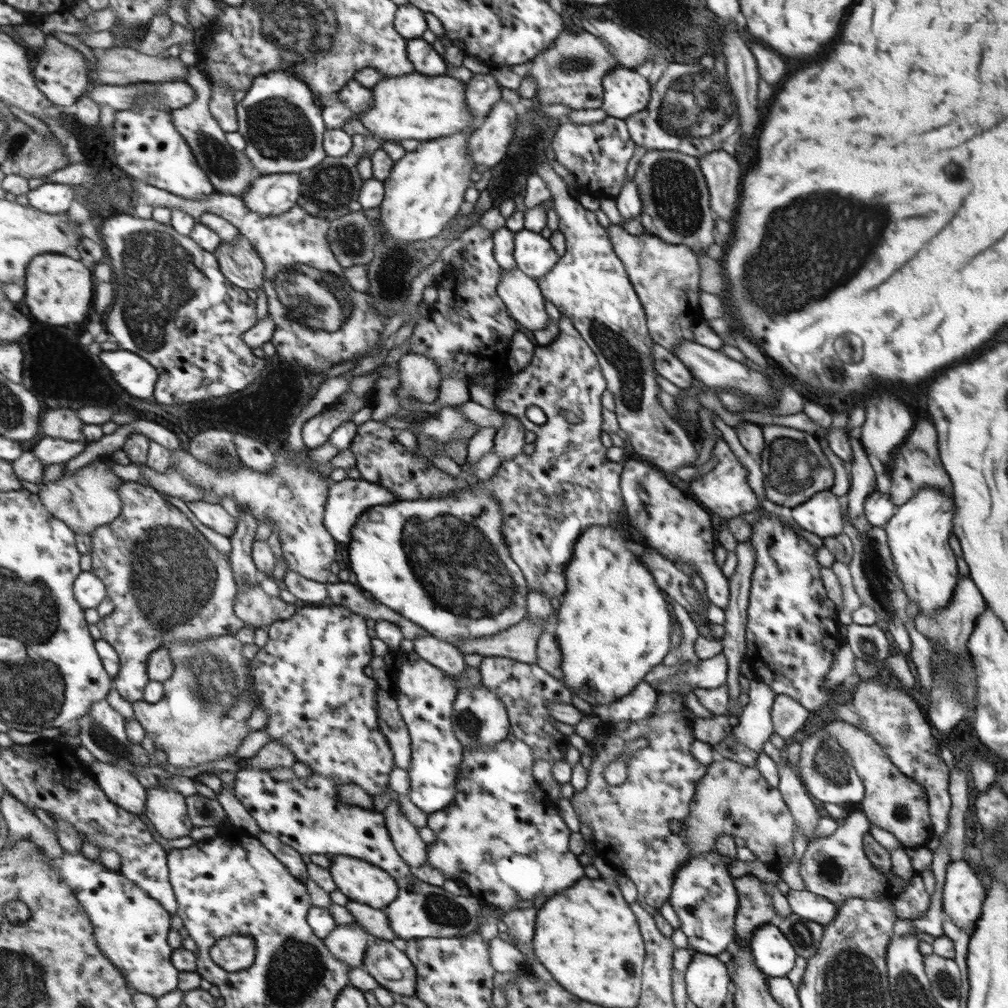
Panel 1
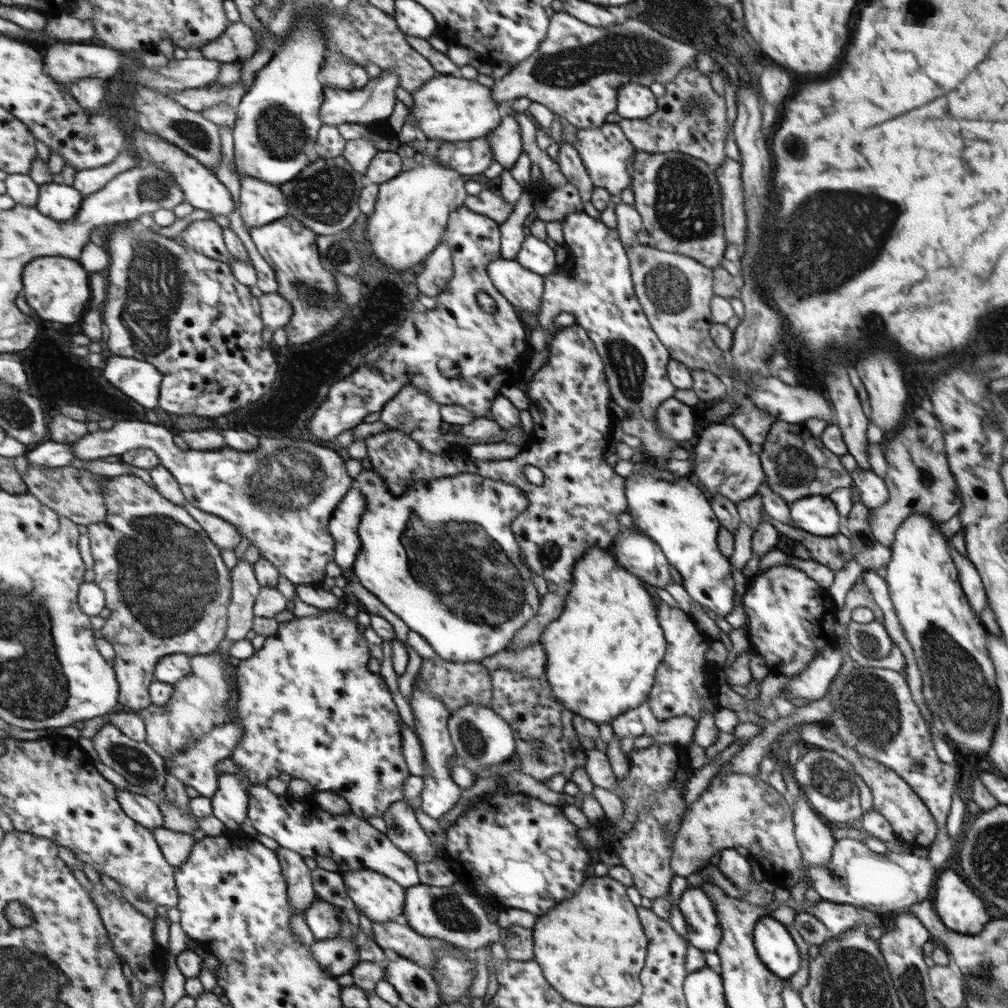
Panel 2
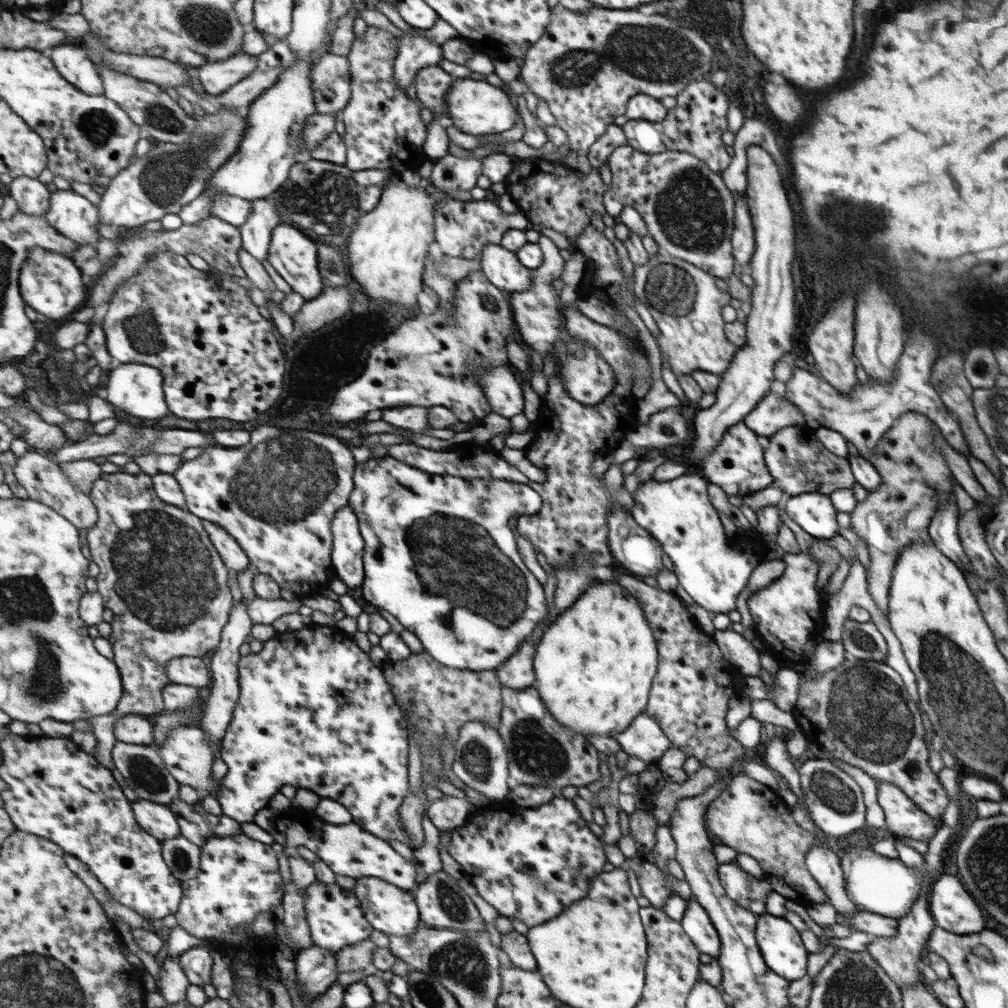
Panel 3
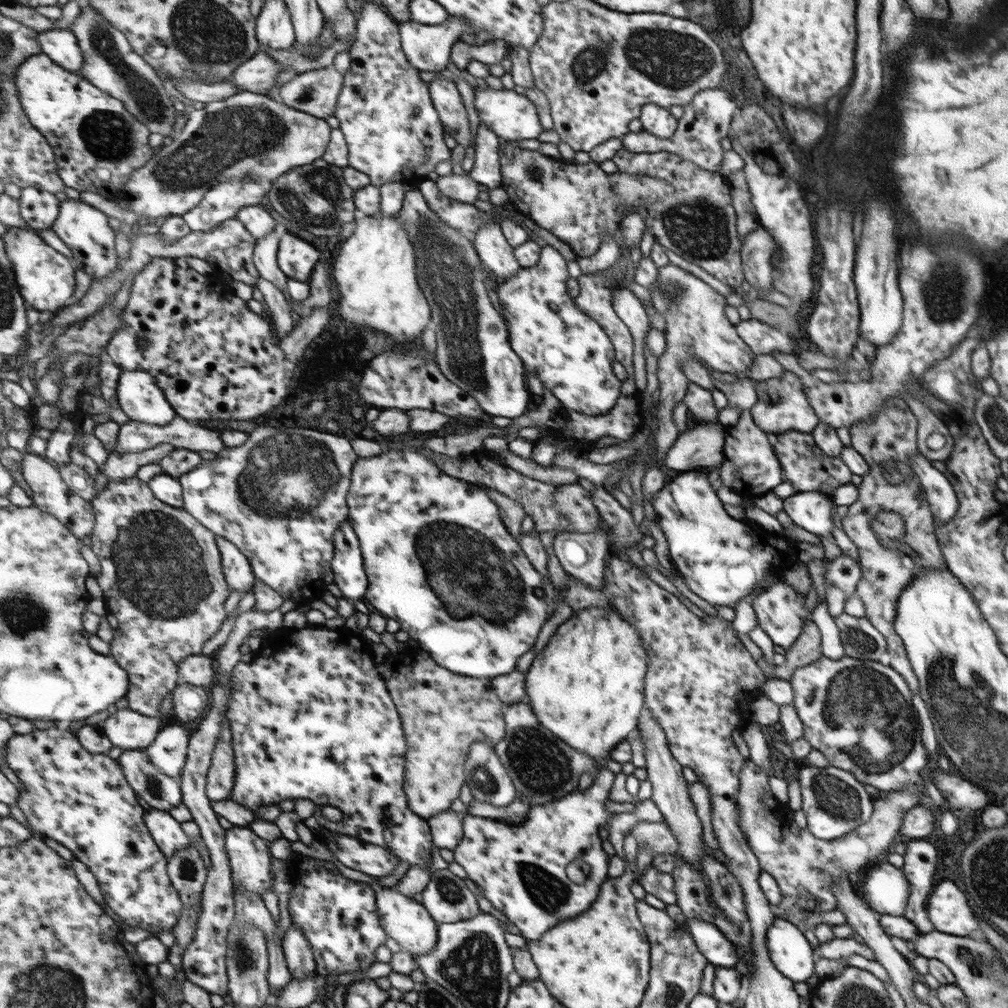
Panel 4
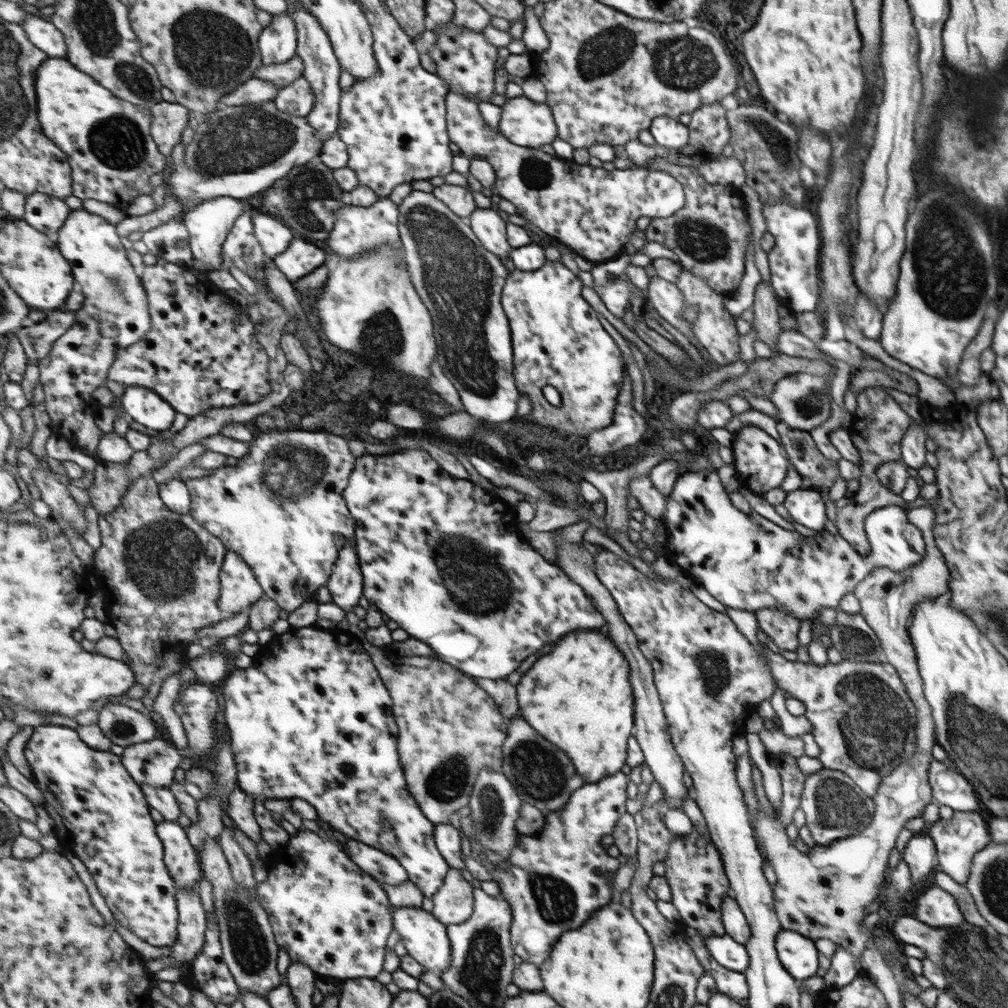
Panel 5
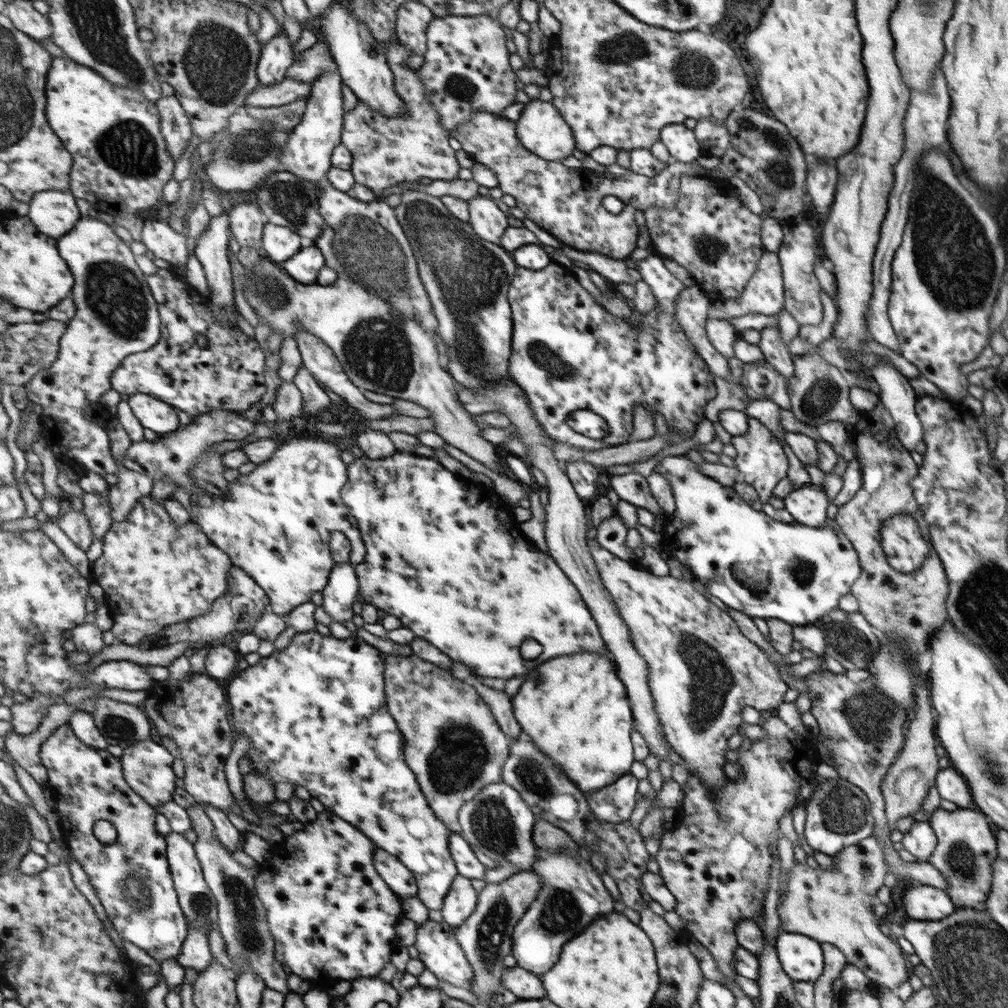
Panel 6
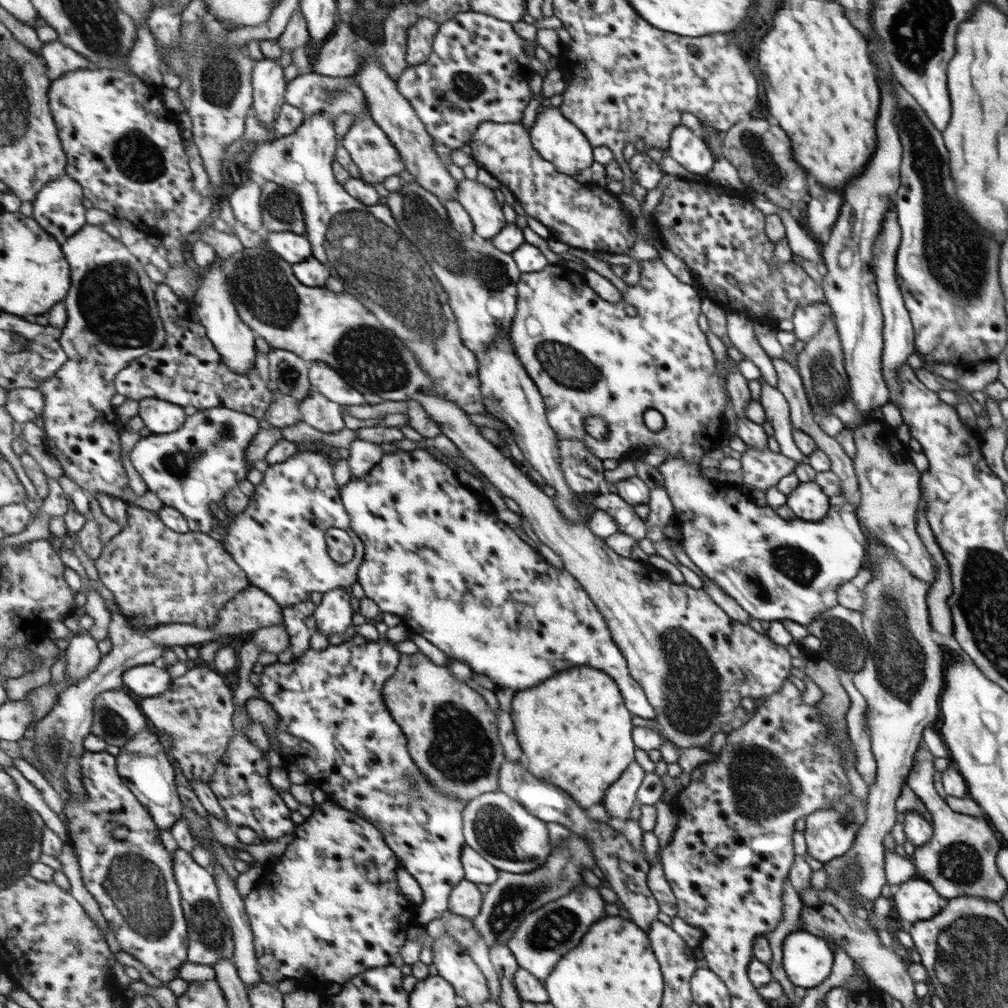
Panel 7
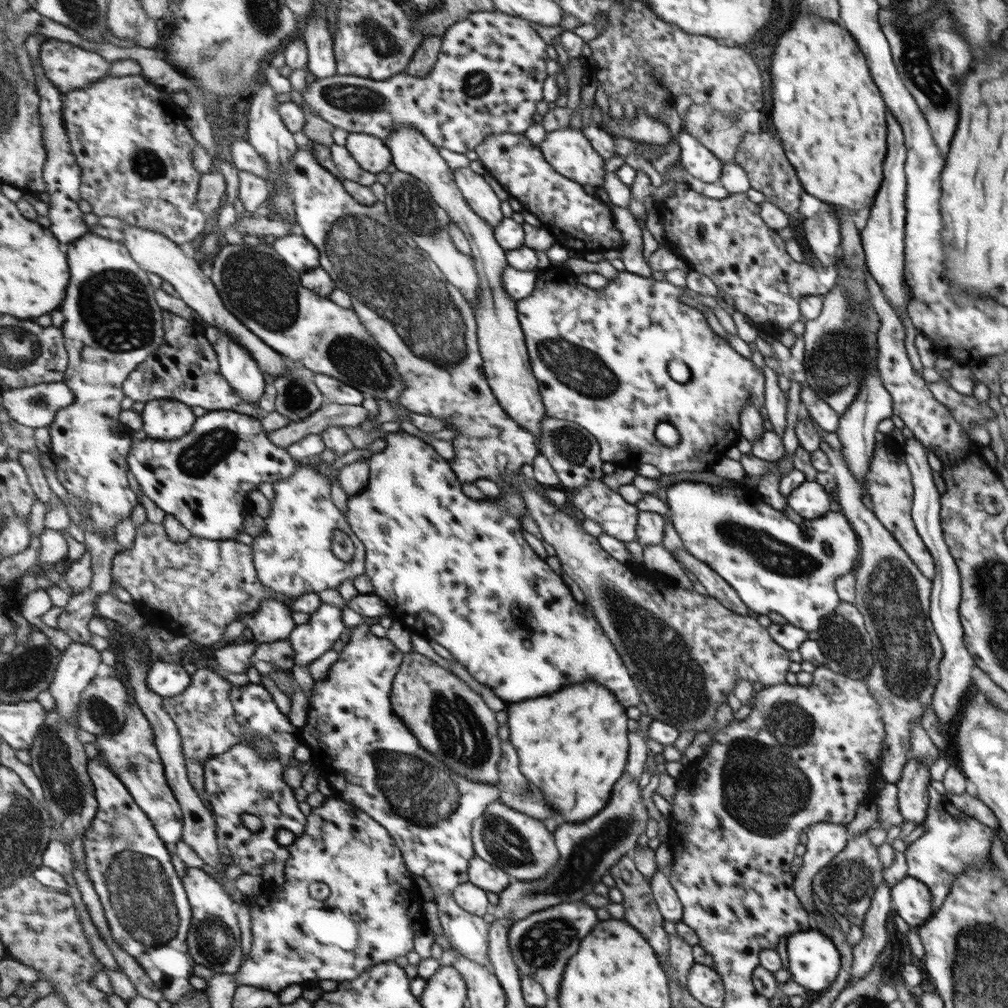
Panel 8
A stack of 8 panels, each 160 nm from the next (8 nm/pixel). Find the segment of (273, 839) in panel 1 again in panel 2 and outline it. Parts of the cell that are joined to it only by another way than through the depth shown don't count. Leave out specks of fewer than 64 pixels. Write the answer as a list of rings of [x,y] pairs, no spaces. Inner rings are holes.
[[[282,847],[277,848],[275,852],[280,857],[284,875],[288,881],[288,893],[293,904],[293,911],[295,914],[305,916],[313,900],[319,898],[312,879],[312,870],[307,868],[302,854]]]

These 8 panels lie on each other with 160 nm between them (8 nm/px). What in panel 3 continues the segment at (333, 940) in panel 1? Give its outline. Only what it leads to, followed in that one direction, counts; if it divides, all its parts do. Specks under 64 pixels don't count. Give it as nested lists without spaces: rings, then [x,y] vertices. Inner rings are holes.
[[[314,945],[295,955],[295,973],[310,996],[327,992],[339,978],[336,952]]]

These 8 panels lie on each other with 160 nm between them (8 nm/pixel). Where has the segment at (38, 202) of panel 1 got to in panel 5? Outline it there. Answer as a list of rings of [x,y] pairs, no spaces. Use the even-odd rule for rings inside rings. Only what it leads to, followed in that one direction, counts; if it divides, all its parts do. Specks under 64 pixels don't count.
[[[83,208],[73,210],[65,224],[56,240],[63,256],[73,264],[73,276],[77,276],[85,294],[85,304],[77,312],[77,324],[55,342],[49,357],[40,362],[40,383],[51,417],[52,433],[59,440],[73,440],[84,454],[99,459],[103,432],[97,424],[81,422],[83,414],[89,416],[89,412],[93,412],[95,416],[99,408],[73,408],[79,404],[75,394],[83,398],[83,406],[93,406],[93,394],[107,384],[117,352],[148,337],[147,333],[151,333],[149,298],[140,272],[127,258],[117,225]]]

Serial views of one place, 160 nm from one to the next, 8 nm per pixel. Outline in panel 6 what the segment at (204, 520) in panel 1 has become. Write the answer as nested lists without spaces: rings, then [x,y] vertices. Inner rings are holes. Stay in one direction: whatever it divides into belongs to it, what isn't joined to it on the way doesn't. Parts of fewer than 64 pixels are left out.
[[[234,565],[229,571],[228,576],[229,590],[218,598],[211,608],[211,612],[196,619],[186,620],[184,623],[172,624],[163,632],[158,631],[156,635],[144,637],[142,640],[143,649],[155,649],[177,642],[201,642],[208,645],[209,642],[217,640],[217,638],[225,638],[231,632],[240,631],[242,633],[252,631],[258,623],[258,620],[264,615],[271,601],[269,595],[260,584],[255,581],[243,568]]]

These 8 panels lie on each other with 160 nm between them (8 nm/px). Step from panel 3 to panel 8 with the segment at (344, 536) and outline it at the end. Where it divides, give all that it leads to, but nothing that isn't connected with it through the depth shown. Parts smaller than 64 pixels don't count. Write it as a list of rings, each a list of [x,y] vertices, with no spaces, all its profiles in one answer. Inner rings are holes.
[[[322,603],[317,612],[309,616],[308,622],[295,627],[290,641],[295,649],[295,662],[309,668],[312,660],[321,658],[333,648],[341,638],[343,630],[348,628],[343,623],[342,608]]]

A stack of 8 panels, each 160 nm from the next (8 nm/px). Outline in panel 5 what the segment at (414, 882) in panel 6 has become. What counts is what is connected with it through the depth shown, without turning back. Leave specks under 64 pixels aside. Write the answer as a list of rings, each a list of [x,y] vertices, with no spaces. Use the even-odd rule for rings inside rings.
[[[353,839],[347,840],[346,845],[350,857],[359,868],[373,875],[378,881],[384,884],[403,884],[410,880],[408,870],[397,857]]]

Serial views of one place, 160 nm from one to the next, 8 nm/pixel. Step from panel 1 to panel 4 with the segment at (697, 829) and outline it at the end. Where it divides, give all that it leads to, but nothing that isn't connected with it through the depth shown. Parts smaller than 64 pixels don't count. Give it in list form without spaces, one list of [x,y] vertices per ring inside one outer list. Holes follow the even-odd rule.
[[[747,761],[740,770],[739,782],[740,788],[737,791],[736,801],[737,813],[740,816],[738,816],[737,826],[741,829],[745,842],[760,860],[761,866],[765,865],[765,872],[774,878],[779,888],[781,902],[777,904],[777,908],[786,916],[785,920],[788,920],[791,924],[796,924],[797,928],[801,930],[805,930],[805,928],[812,929],[805,924],[804,918],[807,914],[819,914],[820,912],[836,910],[837,902],[830,889],[834,880],[845,880],[848,883],[850,872],[851,874],[861,874],[866,868],[873,866],[875,862],[879,862],[879,858],[891,846],[893,838],[899,834],[902,816],[908,810],[917,807],[919,793],[921,793],[921,788],[909,786],[909,788],[903,788],[901,792],[888,792],[887,796],[883,796],[883,798],[875,798],[877,809],[873,811],[872,818],[869,819],[868,823],[863,824],[861,828],[855,828],[848,835],[831,841],[814,838],[813,834],[807,831],[807,828],[801,830],[799,836],[795,836],[795,834],[789,832],[787,824],[781,824],[781,844],[779,844],[779,802],[769,792],[767,775],[759,769],[759,766]]]

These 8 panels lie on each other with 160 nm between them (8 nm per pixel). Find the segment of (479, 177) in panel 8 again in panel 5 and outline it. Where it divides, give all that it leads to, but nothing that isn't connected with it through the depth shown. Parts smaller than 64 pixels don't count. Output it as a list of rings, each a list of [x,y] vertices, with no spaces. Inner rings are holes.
[[[482,202],[468,218],[479,240],[497,256],[509,262],[514,247],[508,241],[508,221],[494,207]]]

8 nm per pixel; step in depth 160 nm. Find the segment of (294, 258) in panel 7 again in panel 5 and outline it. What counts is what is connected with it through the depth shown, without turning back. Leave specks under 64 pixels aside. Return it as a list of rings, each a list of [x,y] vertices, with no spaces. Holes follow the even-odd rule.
[[[254,213],[254,229],[264,253],[273,260],[284,254],[294,239],[291,228],[267,213]]]

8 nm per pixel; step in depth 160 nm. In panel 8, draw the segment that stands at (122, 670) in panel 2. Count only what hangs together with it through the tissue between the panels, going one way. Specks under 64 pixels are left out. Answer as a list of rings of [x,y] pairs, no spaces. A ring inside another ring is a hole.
[[[150,520],[145,521],[141,526],[137,527],[136,541],[134,542],[133,548],[123,548],[115,555],[114,563],[112,564],[112,576],[115,584],[120,584],[121,587],[131,594],[141,612],[143,612],[143,614],[148,618],[149,625],[159,626],[172,634],[181,633],[183,636],[190,639],[192,643],[198,643],[199,645],[213,648],[223,644],[225,628],[227,628],[233,620],[238,620],[242,614],[249,614],[260,610],[261,603],[264,602],[264,600],[275,598],[290,605],[293,602],[293,600],[289,600],[288,596],[274,591],[272,588],[265,586],[259,580],[256,564],[254,562],[254,548],[252,545],[242,544],[235,539],[209,540],[207,538],[199,538],[197,536],[192,536],[187,542],[178,544],[178,542],[170,539],[163,524],[157,524]]]

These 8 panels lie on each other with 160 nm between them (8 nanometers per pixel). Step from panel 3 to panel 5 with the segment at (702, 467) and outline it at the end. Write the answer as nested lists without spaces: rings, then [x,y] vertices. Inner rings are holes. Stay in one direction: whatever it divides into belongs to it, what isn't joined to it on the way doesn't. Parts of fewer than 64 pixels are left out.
[[[747,424],[732,435],[730,444],[733,453],[732,463],[737,472],[740,486],[748,488],[757,495],[764,496],[768,490],[779,487],[787,472],[787,461],[781,456],[781,447],[771,436],[763,430]]]

